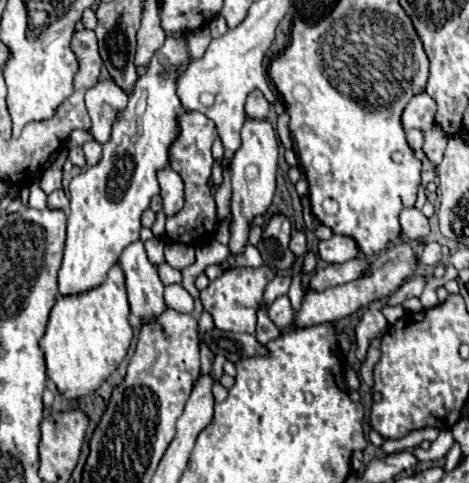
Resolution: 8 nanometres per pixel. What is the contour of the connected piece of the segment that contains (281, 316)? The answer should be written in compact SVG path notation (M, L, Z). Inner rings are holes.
M288 296L276 298L276 300L272 302L272 306L268 308L268 316L270 316L270 320L272 320L280 330L288 328L288 326L292 324L292 320L294 320L294 312L292 312L292 308L290 308Z

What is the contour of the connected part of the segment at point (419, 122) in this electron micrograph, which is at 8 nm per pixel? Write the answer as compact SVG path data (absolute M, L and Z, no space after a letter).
M426 92L416 94L408 102L408 106L404 108L404 112L402 112L404 130L416 128L416 130L426 132L434 124L434 112L436 112L436 102Z

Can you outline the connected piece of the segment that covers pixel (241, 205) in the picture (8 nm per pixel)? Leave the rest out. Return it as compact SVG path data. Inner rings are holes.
M248 120L242 128L242 146L232 158L230 172L232 172L232 238L230 250L238 254L246 246L246 238L250 232L250 222L258 214L266 214L274 190L276 190L276 168L278 168L278 144L276 132L268 120Z

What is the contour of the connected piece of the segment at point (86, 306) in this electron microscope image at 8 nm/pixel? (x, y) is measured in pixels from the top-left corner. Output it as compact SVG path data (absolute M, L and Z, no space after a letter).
M112 266L102 286L86 294L58 298L48 320L44 338L40 340L46 358L46 376L68 400L80 400L104 384L104 380L124 360L132 328L128 324L130 306L126 300L124 274L120 266Z

